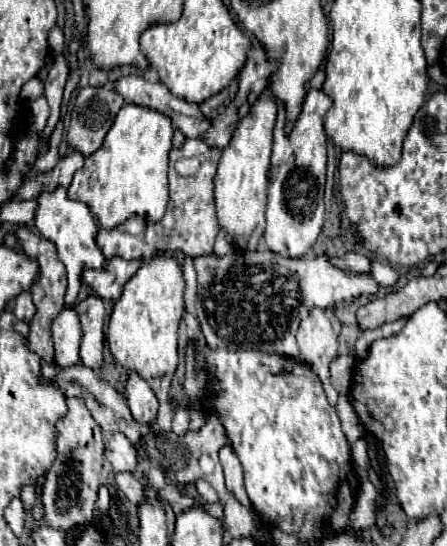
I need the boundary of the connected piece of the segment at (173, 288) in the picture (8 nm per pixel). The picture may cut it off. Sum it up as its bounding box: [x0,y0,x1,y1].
[107,253,183,379]

